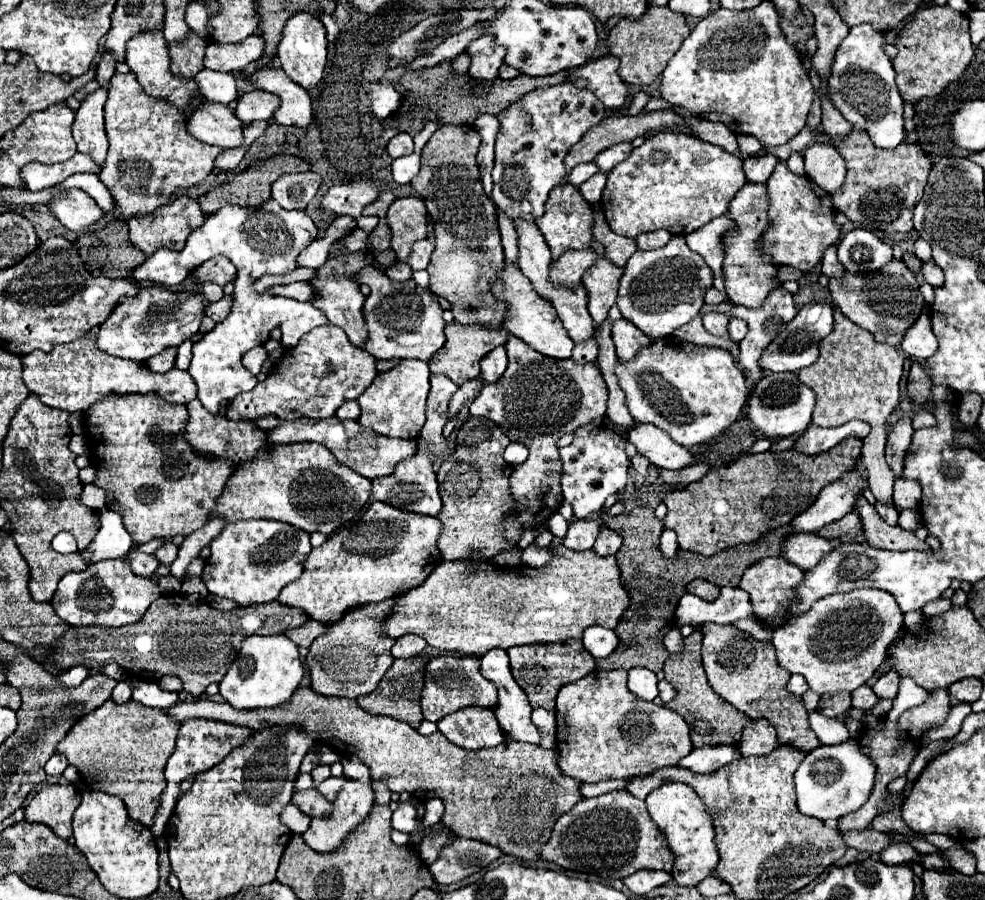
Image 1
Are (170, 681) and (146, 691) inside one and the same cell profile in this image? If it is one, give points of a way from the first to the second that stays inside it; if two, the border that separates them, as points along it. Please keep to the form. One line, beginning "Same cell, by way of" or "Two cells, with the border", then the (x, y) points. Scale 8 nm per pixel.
Two cells, with the border (158, 683), (159, 687), (162, 690), (167, 690), (168, 692), (177, 692), (181, 695)

